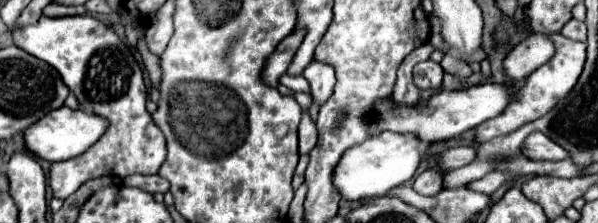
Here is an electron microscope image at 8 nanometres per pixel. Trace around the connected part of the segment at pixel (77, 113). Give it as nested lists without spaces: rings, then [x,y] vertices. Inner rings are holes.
[[[62,106],[60,110],[52,110],[44,118],[40,118],[40,122],[32,124],[24,132],[24,140],[26,148],[38,158],[44,158],[48,162],[60,162],[84,154],[106,132],[106,126],[108,122],[96,114],[88,114],[84,110],[70,110],[68,106]]]

